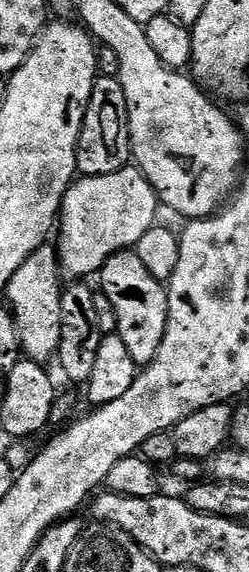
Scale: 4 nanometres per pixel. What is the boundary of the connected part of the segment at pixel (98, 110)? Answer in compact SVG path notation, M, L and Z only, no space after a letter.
M96 75L93 94L89 94L89 106L85 110L81 134L75 147L75 167L78 175L84 177L113 174L131 163L131 135L125 90L121 90L116 77Z

